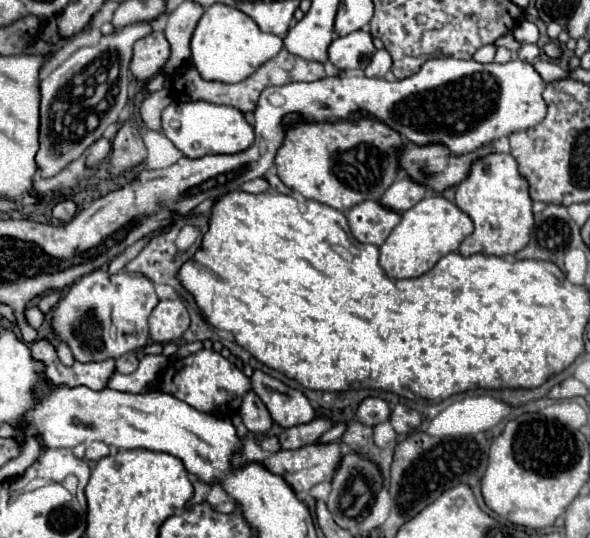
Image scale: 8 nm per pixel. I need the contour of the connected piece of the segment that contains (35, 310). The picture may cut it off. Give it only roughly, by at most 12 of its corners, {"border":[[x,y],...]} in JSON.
{"border":[[38,306],[26,308],[30,326],[40,328],[44,314]]}

